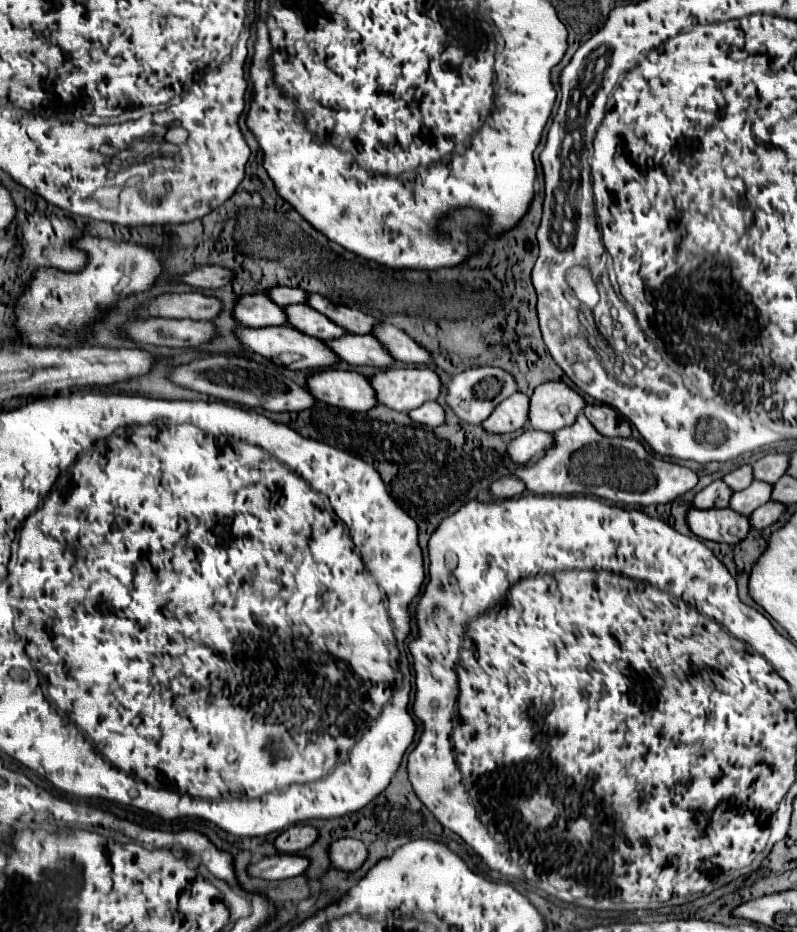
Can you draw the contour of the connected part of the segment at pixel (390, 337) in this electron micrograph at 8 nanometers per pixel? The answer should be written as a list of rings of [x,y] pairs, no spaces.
[[[379,324],[375,326],[375,336],[389,348],[395,360],[403,364],[433,364],[435,362],[431,350],[427,350],[423,344],[413,340],[401,328],[395,328],[391,324]]]

